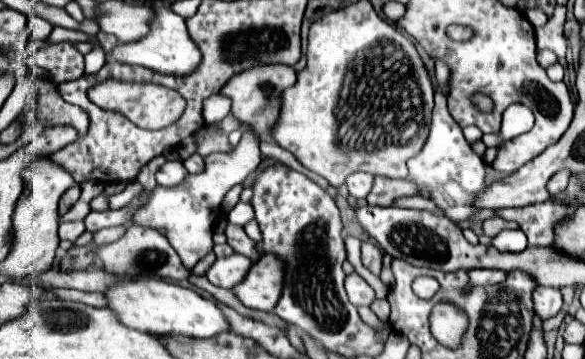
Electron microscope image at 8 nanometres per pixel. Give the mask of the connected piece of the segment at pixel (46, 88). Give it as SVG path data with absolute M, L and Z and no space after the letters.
M36 79L34 91L38 95L38 103L36 103L36 129L38 131L60 127L60 125L70 125L78 131L80 137L86 135L90 117L78 105L66 103L58 95L56 85L50 85L50 81L46 79Z

